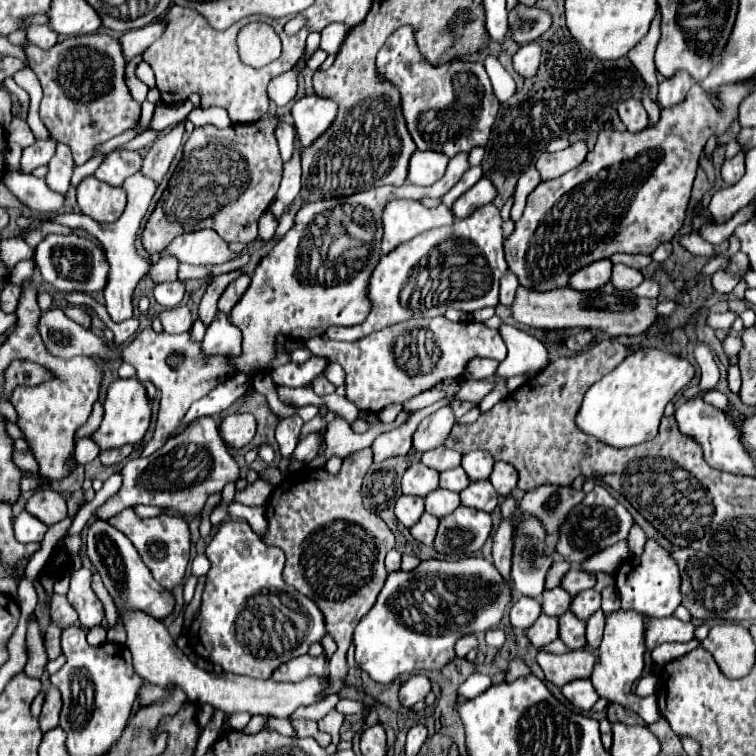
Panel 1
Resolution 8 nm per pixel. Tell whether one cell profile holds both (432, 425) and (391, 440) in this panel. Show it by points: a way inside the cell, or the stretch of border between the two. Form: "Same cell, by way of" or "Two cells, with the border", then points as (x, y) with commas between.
Two cells, with the border (413, 451), (412, 439), (418, 425), (429, 414), (448, 405)

